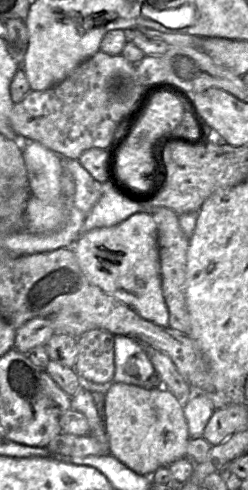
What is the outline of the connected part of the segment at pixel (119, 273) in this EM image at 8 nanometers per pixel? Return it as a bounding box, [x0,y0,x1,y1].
[72,207,169,327]

